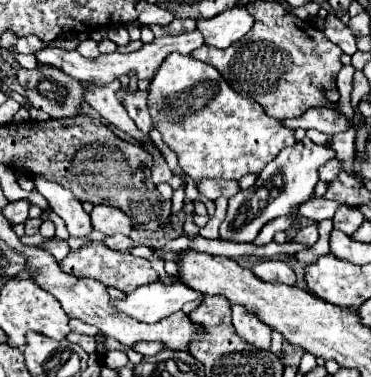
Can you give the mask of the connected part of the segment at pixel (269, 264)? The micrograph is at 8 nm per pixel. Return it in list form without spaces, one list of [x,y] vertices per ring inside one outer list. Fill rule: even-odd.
[[[262,260],[256,262],[252,268],[254,276],[258,276],[264,282],[282,282],[282,284],[296,284],[294,270],[280,260]]]

